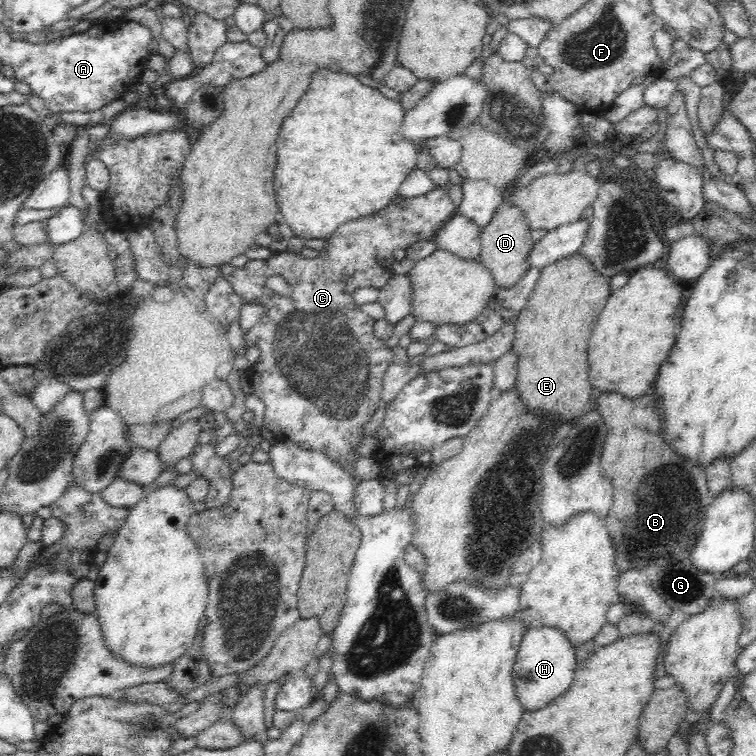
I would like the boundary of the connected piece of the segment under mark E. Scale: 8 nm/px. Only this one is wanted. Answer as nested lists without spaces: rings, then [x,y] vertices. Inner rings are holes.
[[[580,251],[571,256],[559,258],[541,270],[533,292],[517,318],[513,350],[517,352],[519,363],[516,390],[520,392],[522,404],[539,414],[552,416],[554,420],[576,420],[593,408],[590,393],[593,386],[588,382],[588,334],[592,332],[598,315],[602,312],[610,292],[610,276],[600,274],[589,258]]]

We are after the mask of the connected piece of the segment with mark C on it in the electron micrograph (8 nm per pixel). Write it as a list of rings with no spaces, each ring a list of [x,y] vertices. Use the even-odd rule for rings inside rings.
[[[437,187],[435,190],[425,193],[416,198],[400,199],[396,201],[394,199],[386,208],[379,210],[375,215],[364,217],[350,223],[343,224],[338,228],[332,236],[327,239],[327,243],[324,246],[324,250],[320,251],[318,258],[303,258],[301,254],[292,254],[289,251],[278,252],[272,258],[268,260],[249,260],[249,262],[242,267],[234,267],[230,263],[224,263],[221,267],[221,274],[232,285],[234,292],[240,297],[243,302],[258,302],[266,307],[266,314],[263,318],[257,322],[246,334],[245,342],[247,346],[257,346],[260,350],[259,358],[252,364],[252,374],[254,374],[251,385],[253,386],[253,396],[265,404],[265,415],[263,420],[263,426],[274,435],[275,441],[290,441],[296,443],[300,448],[304,450],[319,450],[322,451],[330,460],[333,460],[336,464],[344,468],[346,465],[351,465],[355,468],[357,461],[362,457],[358,453],[358,447],[361,440],[366,434],[364,434],[365,424],[368,419],[375,413],[375,410],[382,403],[381,393],[382,381],[386,368],[392,363],[392,353],[386,343],[375,335],[374,323],[375,320],[368,316],[365,312],[359,309],[359,305],[354,301],[354,291],[361,287],[383,287],[389,280],[389,276],[385,273],[392,267],[394,263],[393,253],[396,250],[408,249],[410,246],[414,246],[414,243],[433,240],[436,234],[436,230],[444,224],[444,220],[448,220],[452,214],[457,210],[457,206],[449,196],[449,192],[446,189]],[[270,275],[282,275],[282,278],[292,285],[293,293],[290,298],[272,294],[272,292],[266,288],[266,281]]]

